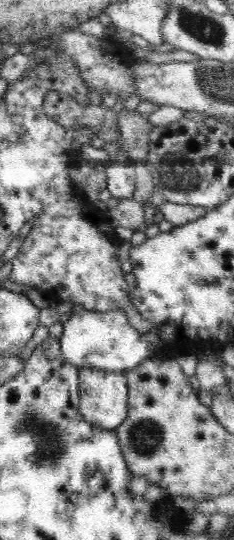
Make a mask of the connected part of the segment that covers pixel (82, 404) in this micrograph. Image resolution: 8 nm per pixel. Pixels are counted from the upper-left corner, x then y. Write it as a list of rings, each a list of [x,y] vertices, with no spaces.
[[[78,368],[79,411],[86,422],[95,425],[102,432],[120,426],[128,416],[128,381],[124,372],[106,372],[97,368]]]

